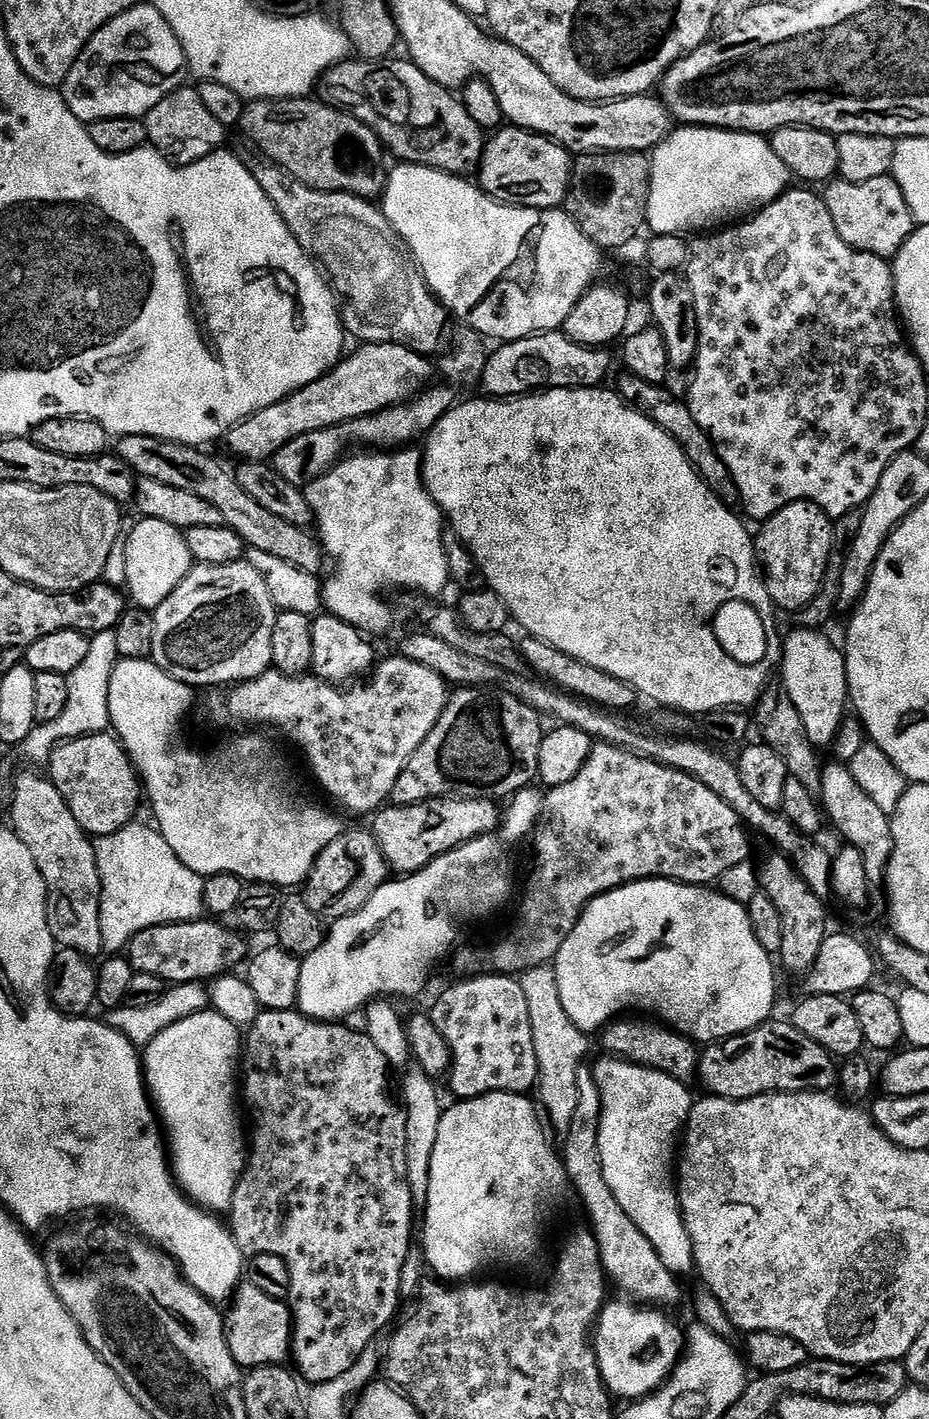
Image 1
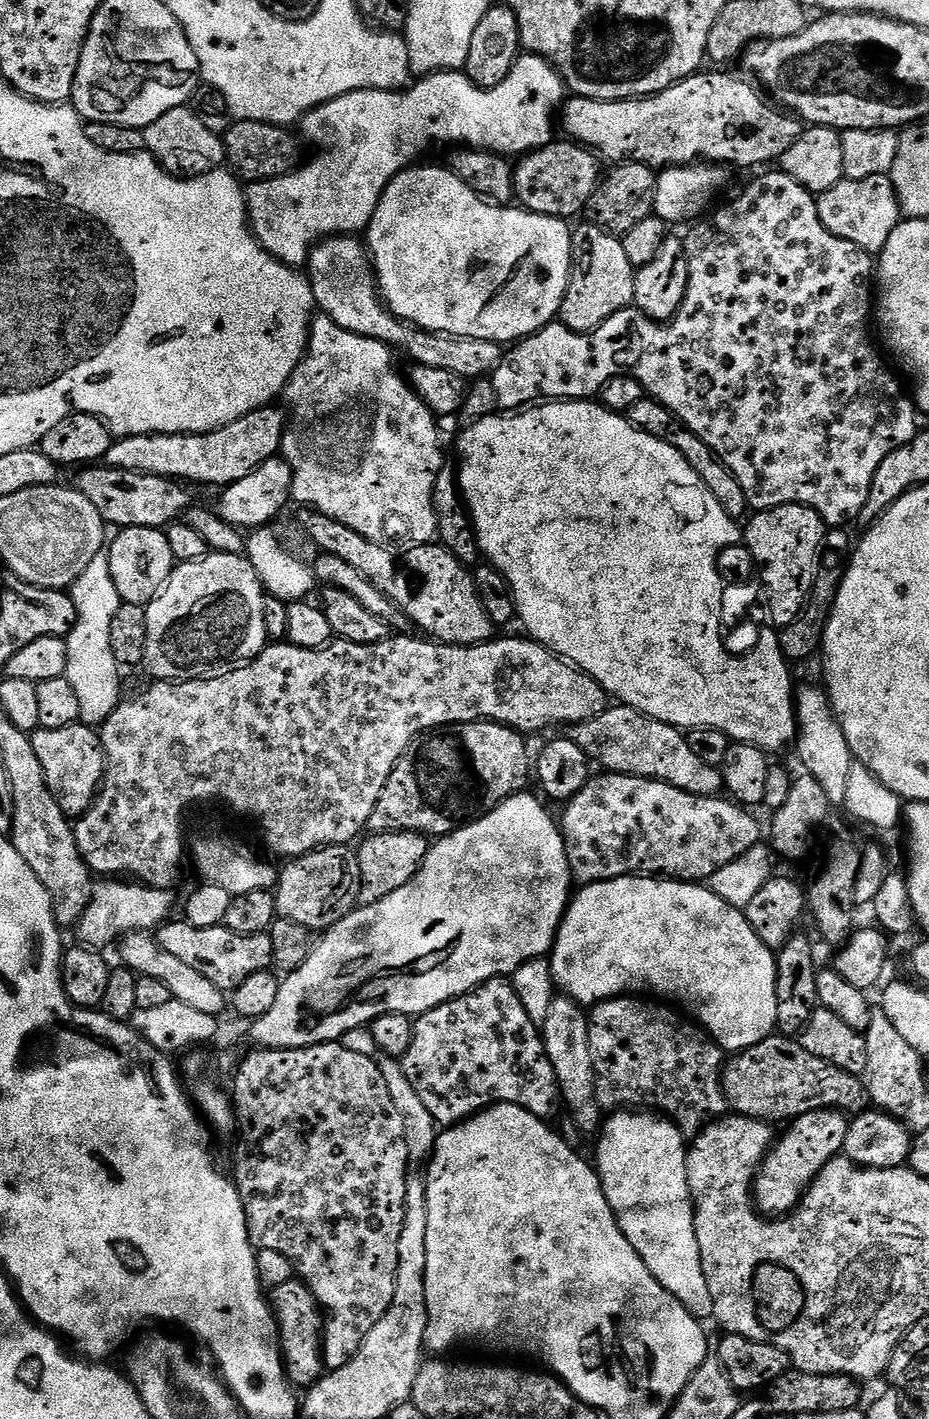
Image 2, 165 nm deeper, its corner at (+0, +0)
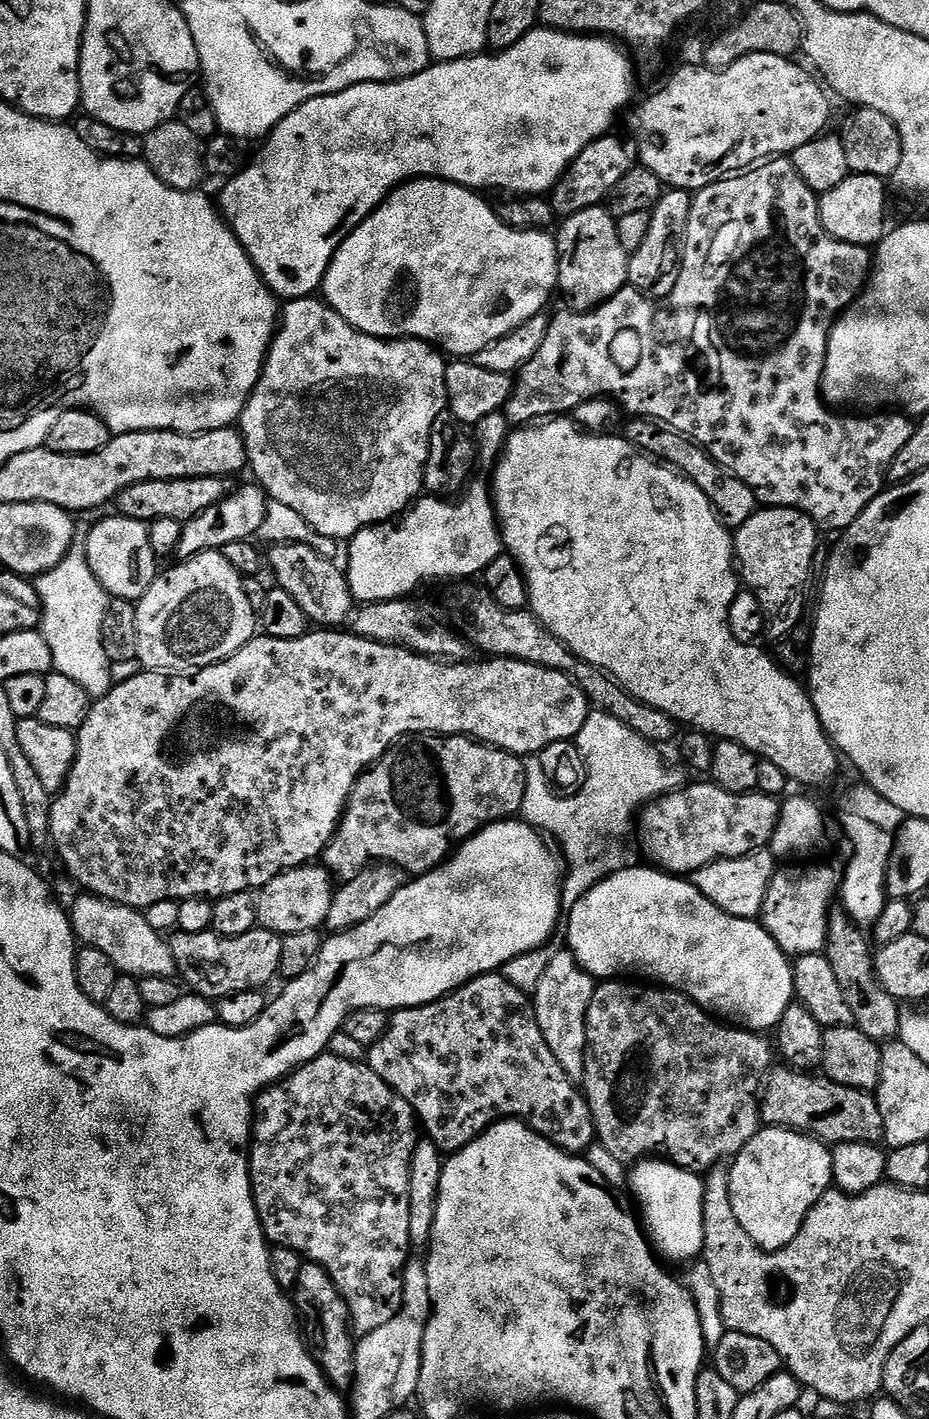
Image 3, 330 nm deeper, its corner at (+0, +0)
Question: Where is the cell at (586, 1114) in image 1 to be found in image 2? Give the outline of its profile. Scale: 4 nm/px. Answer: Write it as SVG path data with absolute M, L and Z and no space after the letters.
M563 994L557 995L542 1025L544 1049L554 1066L554 1074L560 1083L560 1098L567 1115L580 1128L581 1133L599 1133L602 1128L602 1109L596 1097L594 1062L590 1058L589 1013L575 1000Z

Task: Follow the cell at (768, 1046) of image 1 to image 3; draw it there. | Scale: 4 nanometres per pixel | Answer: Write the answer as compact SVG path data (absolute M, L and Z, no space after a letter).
M787 1066L773 1067L760 1098L760 1118L774 1128L791 1128L815 1136L829 1146L877 1144L884 1139L882 1113L875 1095L850 1086L838 1086L820 1074L796 1072Z

